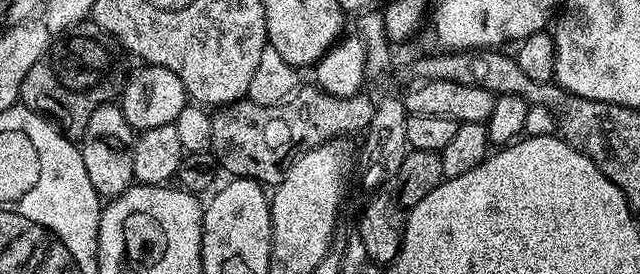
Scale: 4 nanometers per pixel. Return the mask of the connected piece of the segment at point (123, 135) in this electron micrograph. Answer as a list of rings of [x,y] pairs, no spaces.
[[[117,102],[105,103],[100,105],[92,113],[92,117],[88,117],[88,125],[84,129],[80,140],[80,150],[84,157],[84,169],[88,169],[88,181],[92,181],[92,189],[96,189],[96,193],[103,200],[109,201],[122,195],[135,182],[134,177],[134,140],[136,132],[133,127],[128,125],[128,121],[124,117],[121,106]]]

